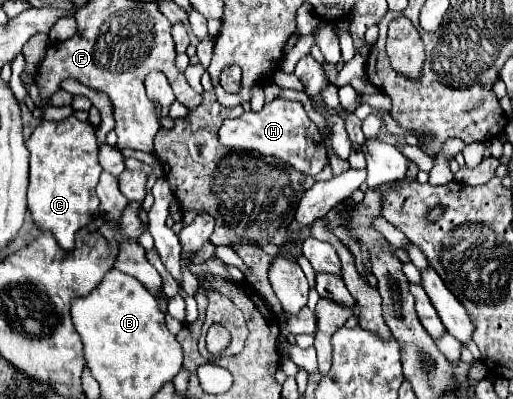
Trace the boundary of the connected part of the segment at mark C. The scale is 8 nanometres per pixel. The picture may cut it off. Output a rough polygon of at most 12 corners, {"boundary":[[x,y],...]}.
{"boundary":[[42,121],[28,209],[62,249],[98,213],[94,129]]}

